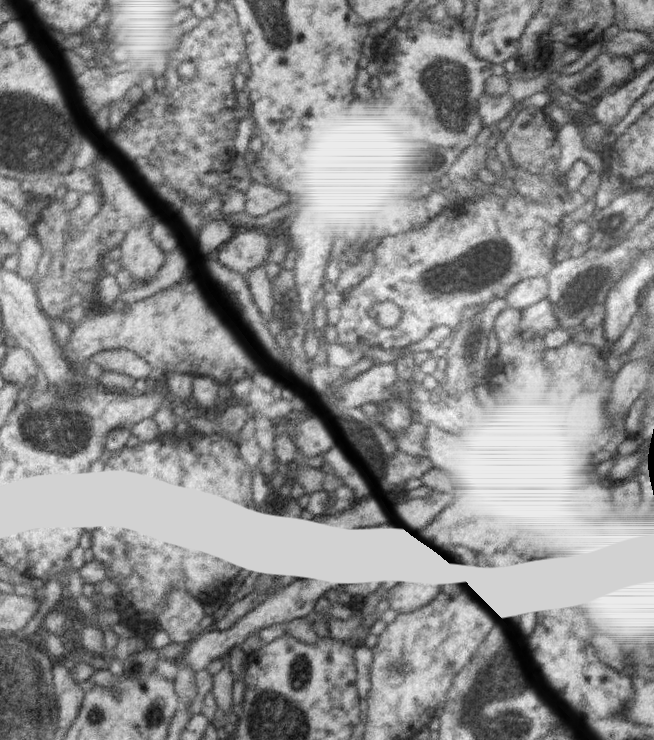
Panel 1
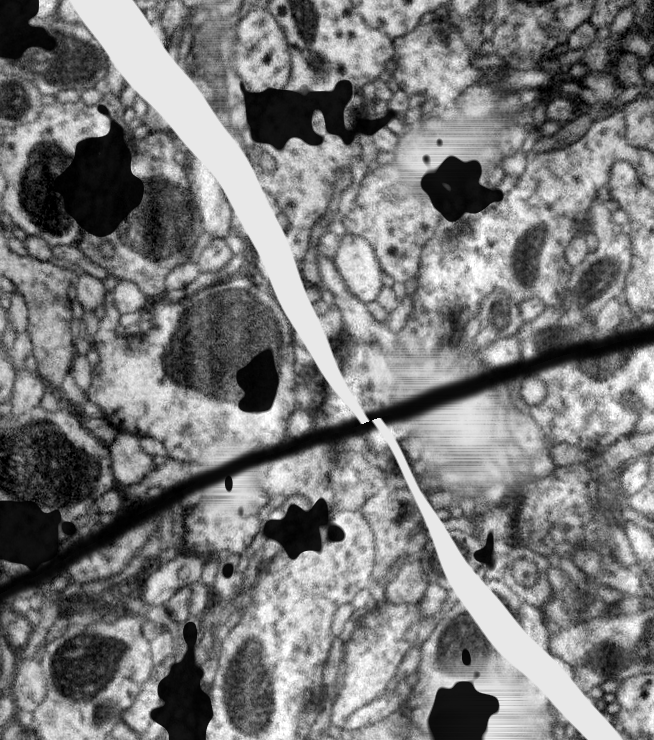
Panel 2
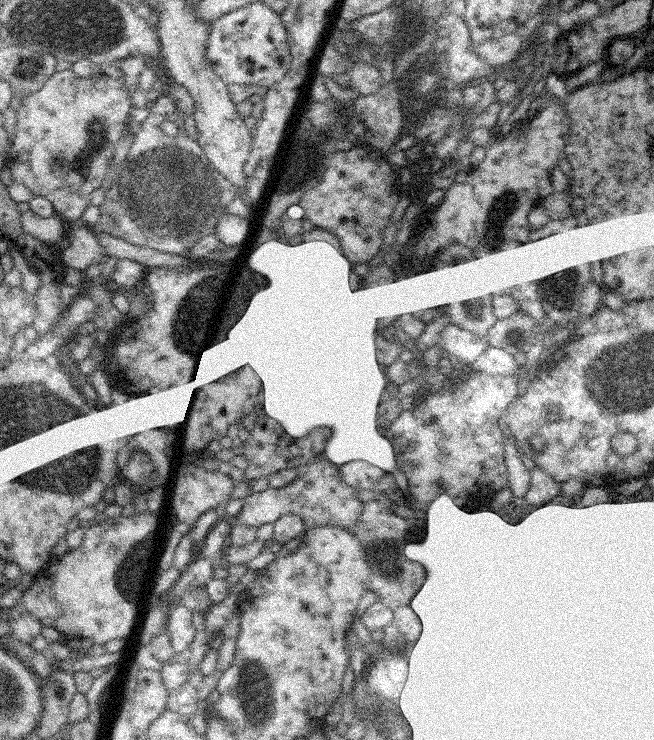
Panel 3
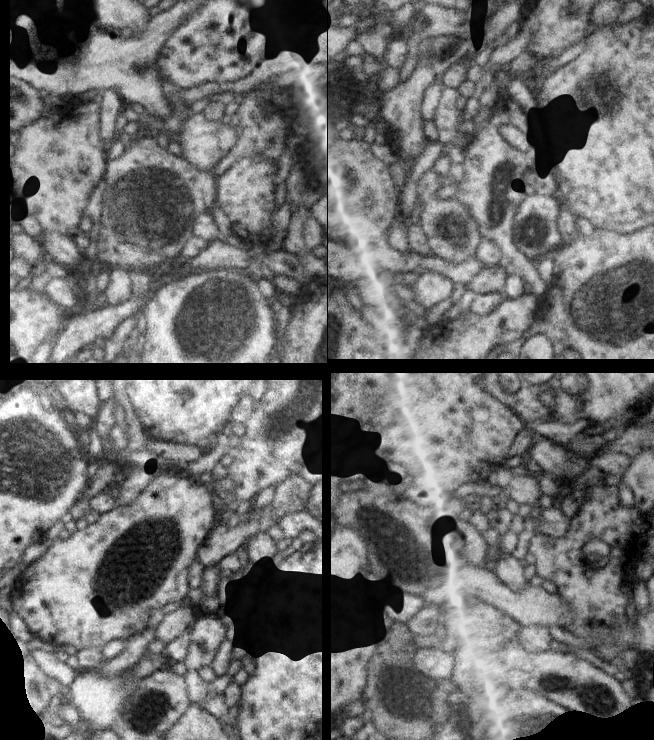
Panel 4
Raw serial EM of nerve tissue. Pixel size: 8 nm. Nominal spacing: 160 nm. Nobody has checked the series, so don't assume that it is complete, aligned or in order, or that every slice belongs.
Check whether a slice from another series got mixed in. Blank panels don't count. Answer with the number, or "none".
none

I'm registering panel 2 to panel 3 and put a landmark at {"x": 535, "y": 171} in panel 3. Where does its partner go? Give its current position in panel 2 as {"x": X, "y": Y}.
{"x": 571, "y": 193}

